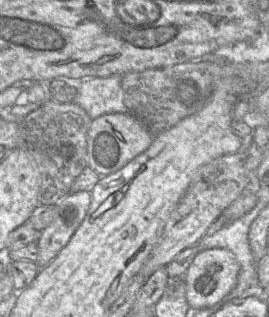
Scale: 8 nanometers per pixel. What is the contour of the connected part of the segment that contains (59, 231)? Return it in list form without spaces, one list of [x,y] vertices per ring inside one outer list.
[[[91,192],[69,193],[54,205],[51,223],[40,232],[37,240],[38,267],[44,268],[66,246],[85,218],[91,202]]]

